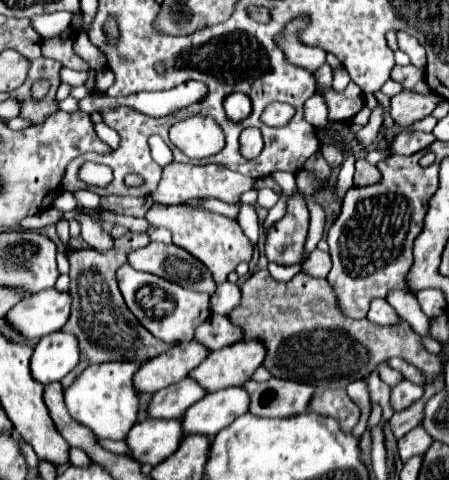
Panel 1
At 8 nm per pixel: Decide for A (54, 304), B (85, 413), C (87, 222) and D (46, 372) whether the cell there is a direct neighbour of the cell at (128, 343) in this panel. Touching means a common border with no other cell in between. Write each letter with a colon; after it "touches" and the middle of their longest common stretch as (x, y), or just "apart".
A: touches (69, 311)
B: touches (101, 363)
C: touches (98, 250)
D: touches (78, 351)

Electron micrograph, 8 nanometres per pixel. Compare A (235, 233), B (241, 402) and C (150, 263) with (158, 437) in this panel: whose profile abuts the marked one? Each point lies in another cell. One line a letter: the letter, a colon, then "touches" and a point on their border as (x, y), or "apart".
A: apart
B: touches (181, 427)
C: apart

